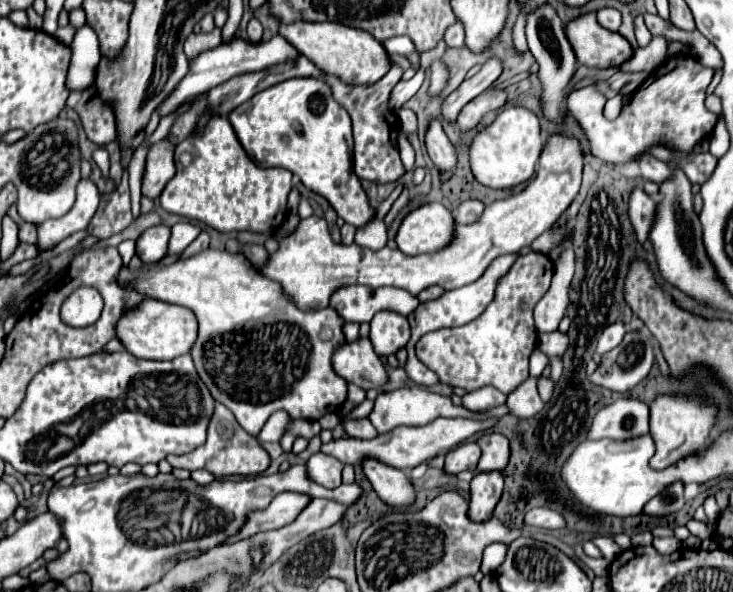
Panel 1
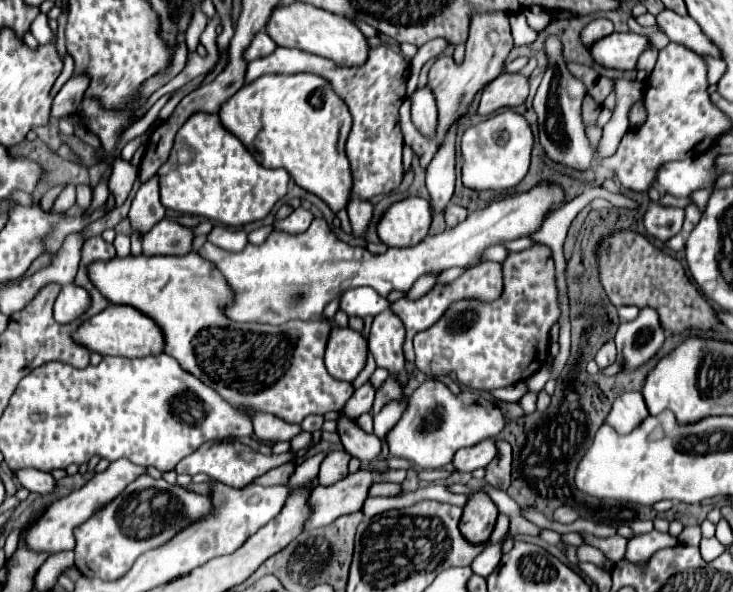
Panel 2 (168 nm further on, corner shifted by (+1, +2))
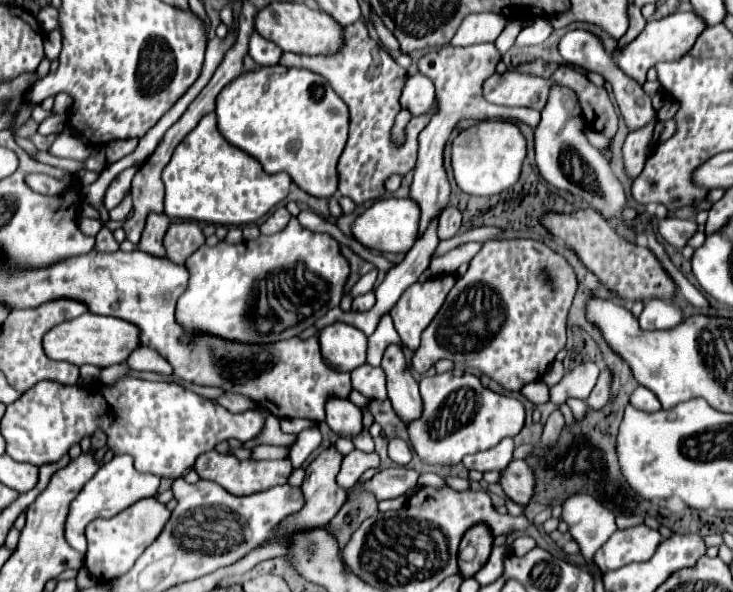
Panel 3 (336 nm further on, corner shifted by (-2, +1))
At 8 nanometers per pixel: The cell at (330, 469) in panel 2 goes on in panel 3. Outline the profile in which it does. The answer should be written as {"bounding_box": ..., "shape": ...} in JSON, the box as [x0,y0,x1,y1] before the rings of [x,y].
{"bounding_box":[338,449,380,489],"shape":[[[354,449],[342,461],[342,469],[338,473],[338,485],[344,489],[352,489],[366,469],[376,469],[378,465],[380,465],[380,459],[376,453],[362,453]]]}

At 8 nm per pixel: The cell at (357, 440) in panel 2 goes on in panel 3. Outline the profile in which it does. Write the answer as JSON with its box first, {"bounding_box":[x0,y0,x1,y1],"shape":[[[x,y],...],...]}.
{"bounding_box":[326,397,362,437],"shape":[[[344,397],[326,401],[326,423],[340,437],[352,437],[362,429],[362,411]]]}

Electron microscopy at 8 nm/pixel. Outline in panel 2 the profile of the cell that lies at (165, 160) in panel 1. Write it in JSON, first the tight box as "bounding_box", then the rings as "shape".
{"bounding_box":[129,174,165,234],"shape":[[[155,174],[153,180],[143,182],[139,192],[135,194],[135,200],[129,210],[129,220],[133,230],[145,234],[153,228],[153,224],[163,220],[163,216],[165,216],[165,208],[159,200],[159,178]]]}

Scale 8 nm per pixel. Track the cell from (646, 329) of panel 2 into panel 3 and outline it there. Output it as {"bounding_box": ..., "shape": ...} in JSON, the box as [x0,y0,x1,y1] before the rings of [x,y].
{"bounding_box":[638,299,682,331],"shape":[[[652,299],[646,303],[642,315],[638,317],[640,327],[644,331],[656,331],[656,329],[672,329],[678,323],[682,323],[682,311],[670,301],[664,299]]]}

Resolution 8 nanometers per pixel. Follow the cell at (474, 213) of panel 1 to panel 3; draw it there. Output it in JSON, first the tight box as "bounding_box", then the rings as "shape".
{"bounding_box":[438,205,462,241],"shape":[[[452,205],[446,207],[438,219],[438,239],[444,241],[444,239],[454,237],[460,229],[460,221],[462,221],[462,213]]]}

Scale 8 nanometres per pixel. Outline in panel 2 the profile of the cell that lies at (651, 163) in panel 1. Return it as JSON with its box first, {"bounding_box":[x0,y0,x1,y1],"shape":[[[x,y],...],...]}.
{"bounding_box":[657,152,715,198],"shape":[[[705,152],[697,158],[669,162],[663,164],[657,172],[657,186],[675,198],[687,198],[693,190],[709,188],[715,172],[713,172],[713,158],[715,152]]]}

